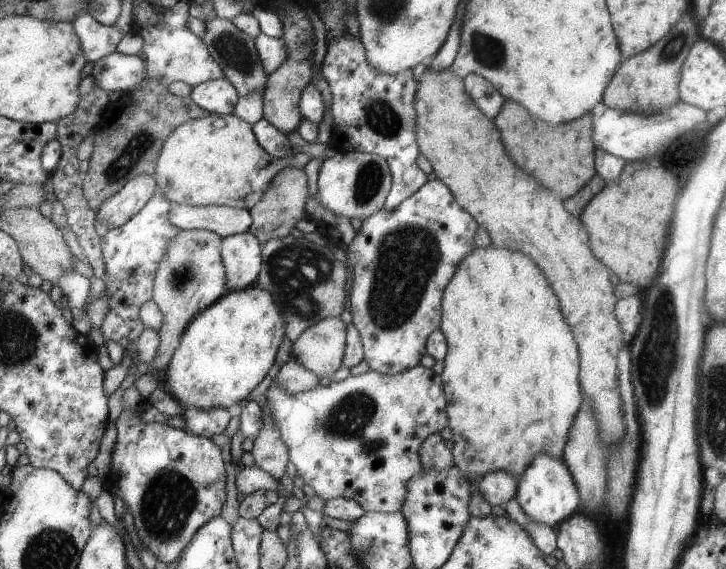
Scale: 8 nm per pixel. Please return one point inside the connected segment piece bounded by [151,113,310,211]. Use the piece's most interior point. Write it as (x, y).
(215, 160)

